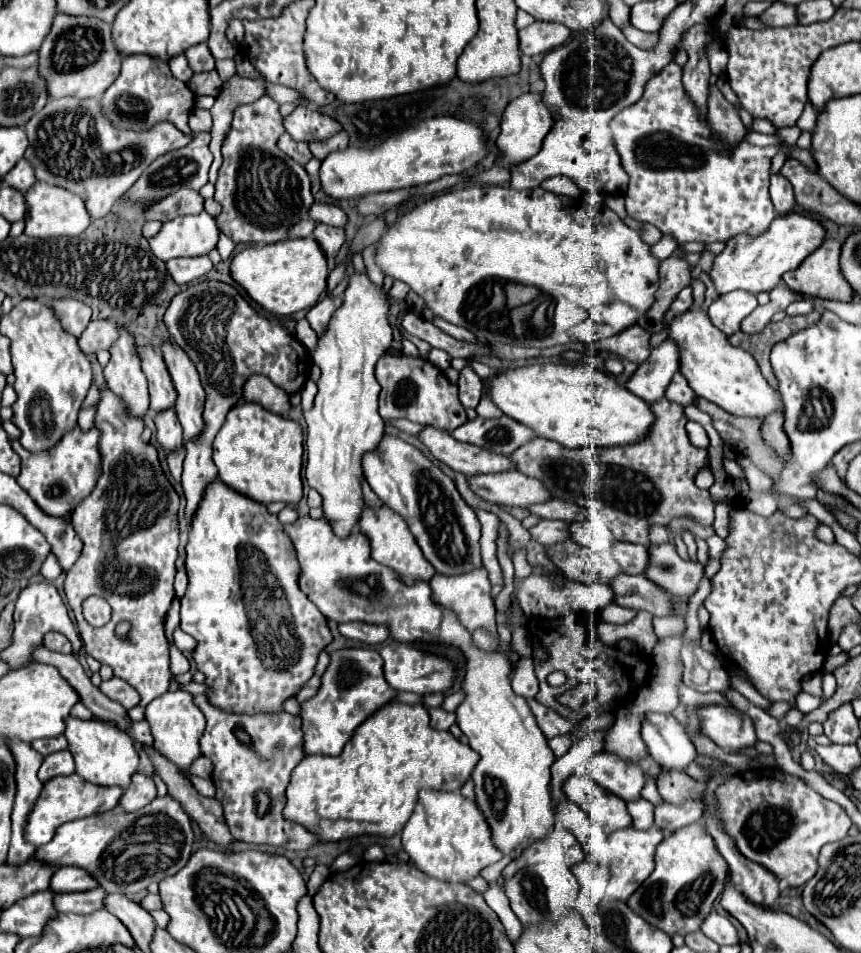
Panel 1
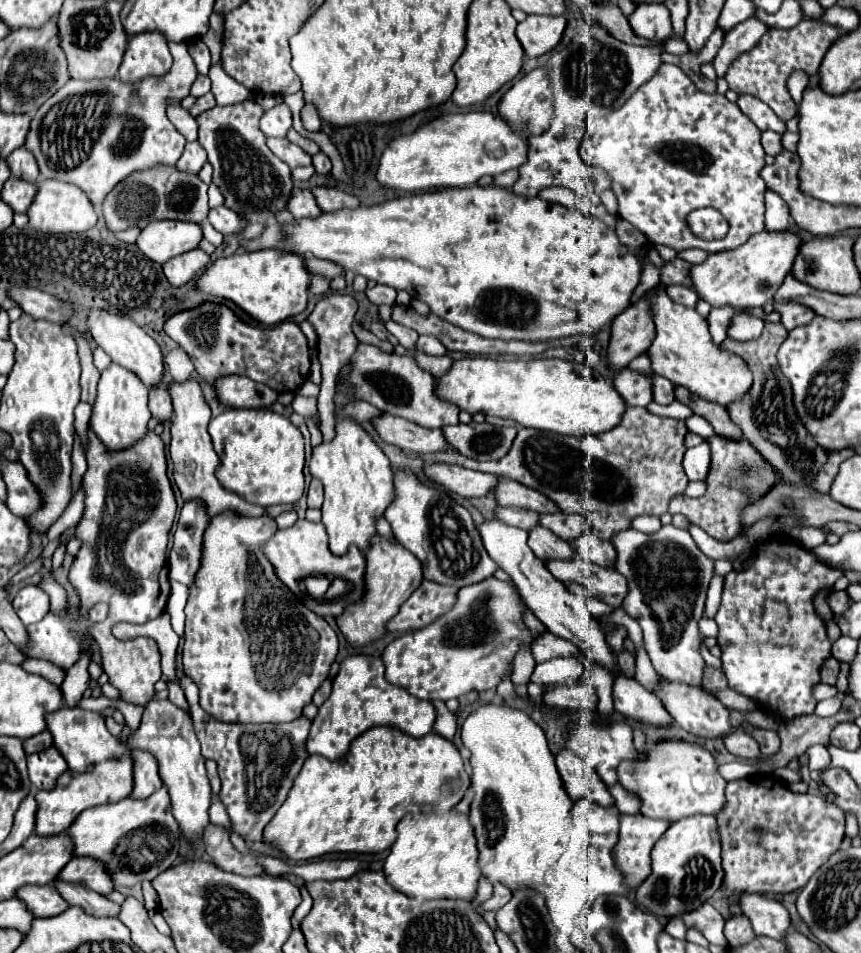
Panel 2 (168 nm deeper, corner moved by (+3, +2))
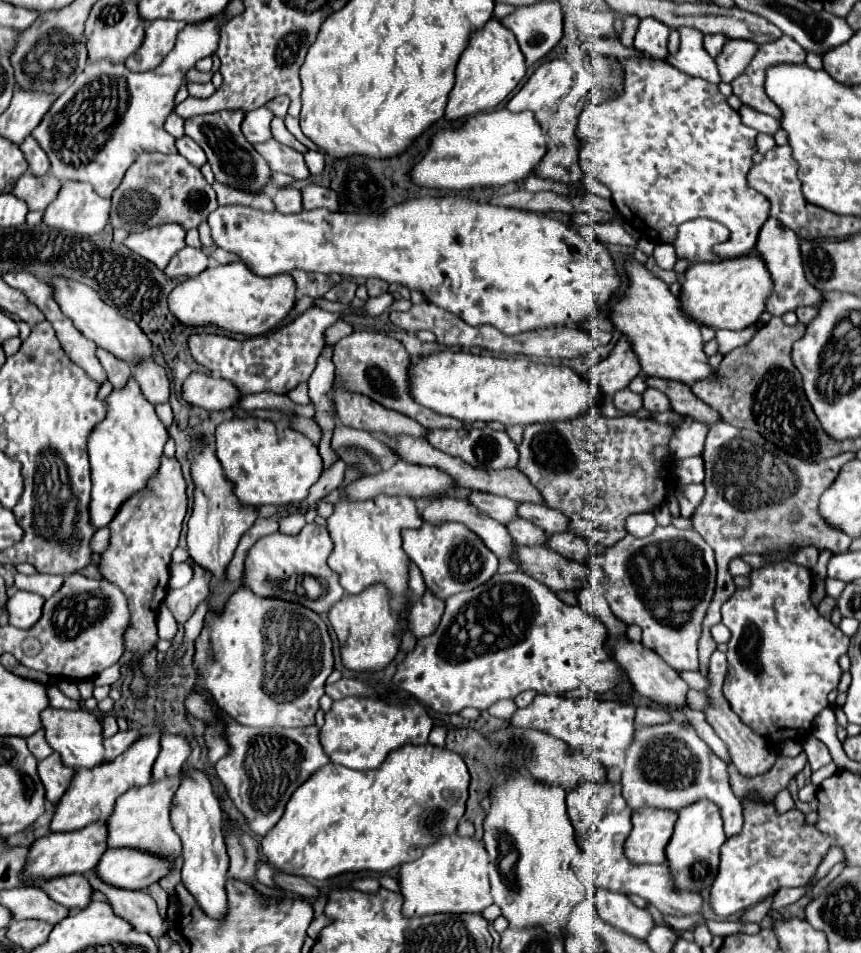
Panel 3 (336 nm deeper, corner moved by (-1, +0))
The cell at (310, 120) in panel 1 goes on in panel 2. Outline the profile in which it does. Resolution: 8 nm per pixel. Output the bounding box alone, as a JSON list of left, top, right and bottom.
[261,104,293,136]

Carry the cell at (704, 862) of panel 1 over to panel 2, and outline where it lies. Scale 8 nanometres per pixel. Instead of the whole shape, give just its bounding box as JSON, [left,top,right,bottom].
[635,814,723,918]

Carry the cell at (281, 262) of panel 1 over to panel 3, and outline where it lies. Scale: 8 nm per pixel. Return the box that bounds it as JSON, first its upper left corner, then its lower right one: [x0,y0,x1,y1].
[167,262,295,336]

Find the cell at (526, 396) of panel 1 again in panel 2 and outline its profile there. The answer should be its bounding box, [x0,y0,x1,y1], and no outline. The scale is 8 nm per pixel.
[437,358,627,436]

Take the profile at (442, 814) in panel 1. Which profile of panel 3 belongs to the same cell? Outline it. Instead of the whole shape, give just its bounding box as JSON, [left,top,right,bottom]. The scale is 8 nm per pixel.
[399,834,493,916]

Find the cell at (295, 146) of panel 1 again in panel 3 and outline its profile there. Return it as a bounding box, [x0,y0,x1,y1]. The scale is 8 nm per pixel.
[255,140,309,180]

